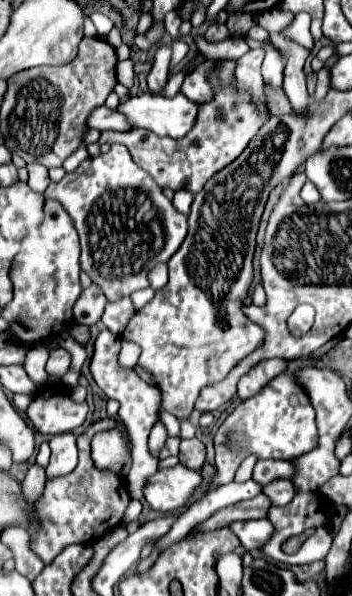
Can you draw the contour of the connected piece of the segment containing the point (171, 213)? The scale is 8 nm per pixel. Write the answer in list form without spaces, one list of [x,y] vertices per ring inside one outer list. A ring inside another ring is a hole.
[[[113,144],[109,152],[99,154],[97,158],[87,158],[75,172],[65,174],[61,182],[49,184],[43,194],[45,198],[57,200],[71,216],[81,238],[81,270],[93,282],[97,282],[97,286],[101,286],[109,302],[117,302],[141,288],[147,288],[147,272],[155,264],[167,262],[177,252],[187,234],[187,216],[175,210],[171,200],[163,196],[153,178],[133,162],[129,150],[125,150],[123,144]]]

